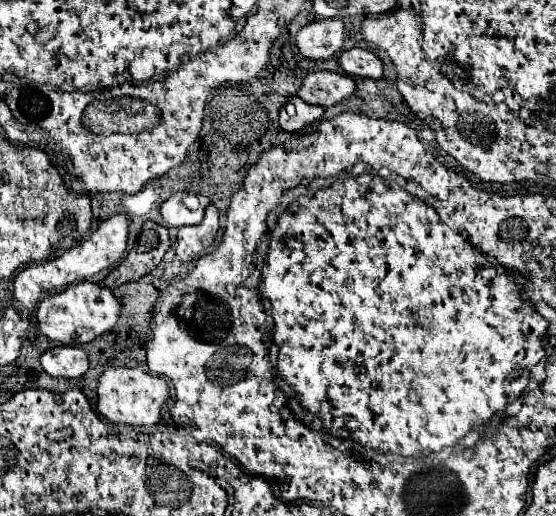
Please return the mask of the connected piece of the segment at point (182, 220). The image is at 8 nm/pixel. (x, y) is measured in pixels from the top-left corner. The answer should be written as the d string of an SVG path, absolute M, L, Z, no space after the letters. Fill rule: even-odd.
M181 191L173 193L161 205L161 215L163 215L165 227L177 227L179 229L183 225L201 223L209 203L211 203L209 197L198 193L181 193Z

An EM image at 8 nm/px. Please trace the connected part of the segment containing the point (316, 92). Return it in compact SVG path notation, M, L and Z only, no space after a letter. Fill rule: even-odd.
M311 71L303 81L299 97L311 105L331 107L351 97L357 91L357 83L349 75L333 71Z

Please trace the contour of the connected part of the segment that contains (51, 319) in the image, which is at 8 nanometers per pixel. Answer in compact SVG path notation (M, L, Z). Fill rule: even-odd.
M79 281L75 285L69 285L61 293L45 297L37 309L39 331L51 341L63 345L81 345L93 341L99 335L113 329L119 317L121 317L121 303L117 301L115 293L109 287L101 287L91 281Z

